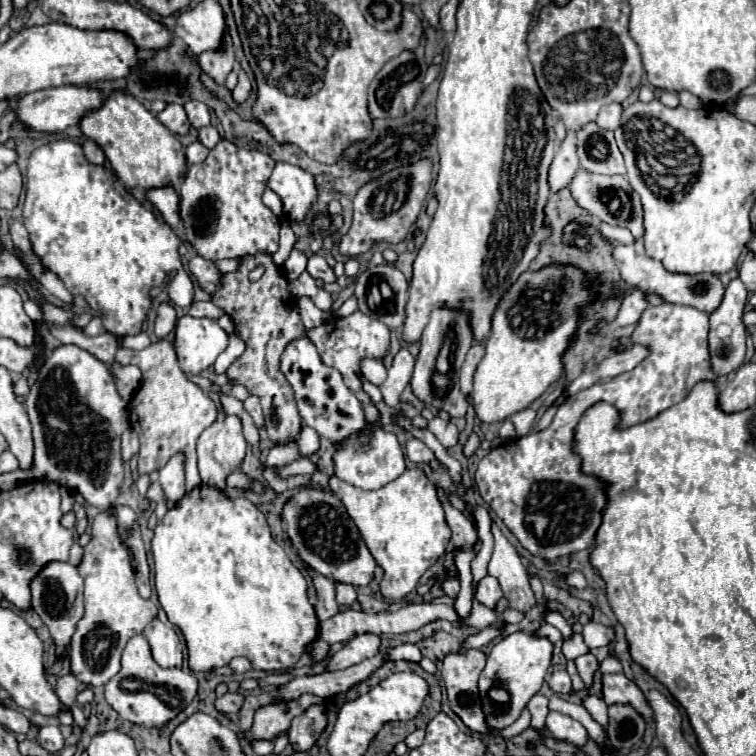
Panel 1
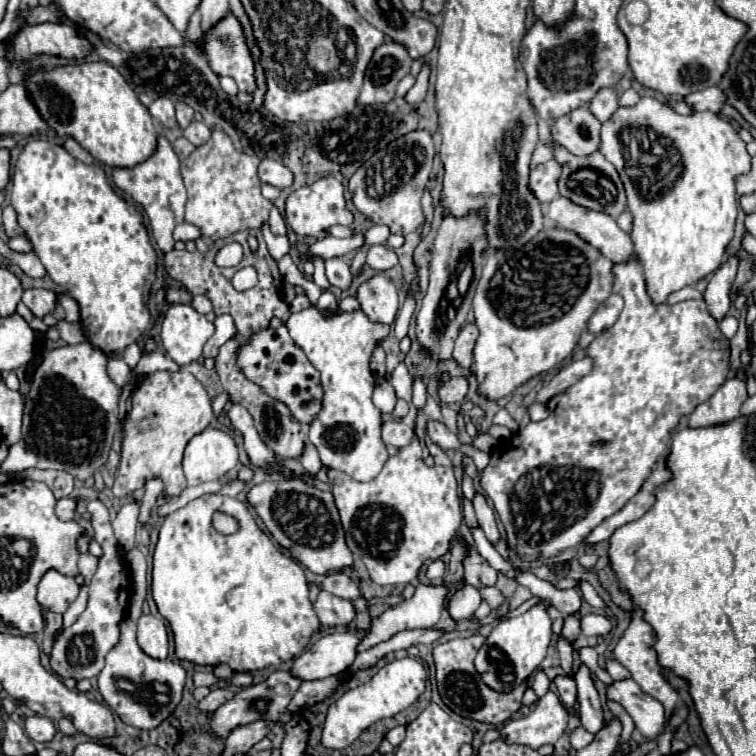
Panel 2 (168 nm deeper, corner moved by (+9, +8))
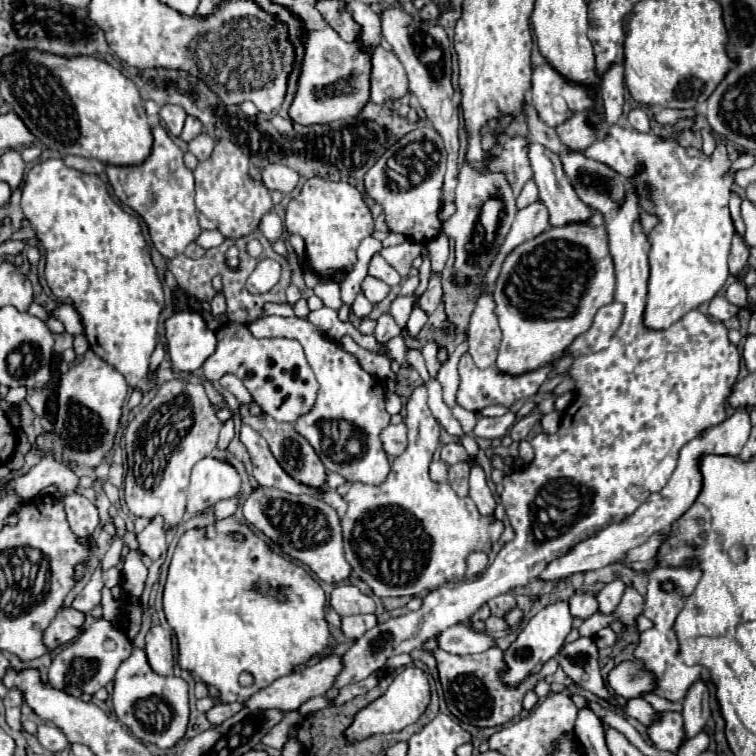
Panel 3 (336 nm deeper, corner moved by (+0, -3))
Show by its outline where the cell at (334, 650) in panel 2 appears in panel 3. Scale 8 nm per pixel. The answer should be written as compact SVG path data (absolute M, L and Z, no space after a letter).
M329 656L329 658L323 658L319 660L317 664L313 666L307 666L299 672L291 672L287 676L281 676L277 678L271 686L259 690L257 694L253 694L251 698L247 698L243 704L251 710L299 710L301 704L305 704L307 700L315 698L315 696L323 696L327 690L329 690L329 684L333 684L333 676L337 676L337 672L341 672L341 656Z

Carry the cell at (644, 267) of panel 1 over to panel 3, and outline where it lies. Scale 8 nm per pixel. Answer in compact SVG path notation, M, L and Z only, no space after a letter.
M529 142L527 148L527 156L533 168L533 180L539 188L539 202L545 204L545 208L549 210L549 224L551 226L561 226L561 224L569 224L573 220L587 220L589 218L589 206L585 206L575 188L571 186L571 182L567 180L565 172L563 172L563 164L559 160L559 156L551 150L547 150L545 146L537 144L537 142Z

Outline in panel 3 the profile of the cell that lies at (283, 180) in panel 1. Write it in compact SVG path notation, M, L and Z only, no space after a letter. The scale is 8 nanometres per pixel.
M269 164L263 168L261 172L261 180L263 184L269 188L269 190L279 190L283 194L291 192L295 186L297 186L297 172L291 170L289 166L283 166L283 164Z

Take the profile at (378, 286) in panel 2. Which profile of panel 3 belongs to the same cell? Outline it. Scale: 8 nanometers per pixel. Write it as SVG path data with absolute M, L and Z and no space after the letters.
M383 314L377 320L377 328L375 328L375 338L379 344L385 344L387 340L395 338L401 334L401 328L395 324L395 320L391 318L391 314Z

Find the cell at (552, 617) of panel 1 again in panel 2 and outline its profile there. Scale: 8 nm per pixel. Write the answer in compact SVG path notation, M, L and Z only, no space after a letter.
M558 635L556 649L558 649L558 653L560 653L560 665L562 665L564 673L566 673L566 675L570 675L570 669L572 669L572 653L574 653L574 649L572 649L570 641L568 641L566 637Z

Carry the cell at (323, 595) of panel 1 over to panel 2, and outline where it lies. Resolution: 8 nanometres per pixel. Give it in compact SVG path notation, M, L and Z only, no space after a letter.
M320 589L320 593L318 593L314 611L322 625L348 625L354 619L352 603L346 599L340 599L324 589Z

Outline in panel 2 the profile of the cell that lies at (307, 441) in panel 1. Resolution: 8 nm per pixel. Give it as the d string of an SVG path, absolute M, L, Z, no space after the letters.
M306 443L306 445L304 445L304 451L302 451L302 455L300 455L300 463L302 463L304 469L306 469L308 473L312 473L312 475L316 475L316 473L320 471L322 463L320 463L318 451L316 451L316 447L314 447L312 443Z

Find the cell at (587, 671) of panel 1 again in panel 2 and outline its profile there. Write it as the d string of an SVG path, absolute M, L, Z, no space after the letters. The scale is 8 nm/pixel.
M582 663L576 673L576 687L578 687L578 701L580 701L580 713L582 713L582 727L590 733L598 733L600 725L604 725L604 717L602 717L602 707L600 707L600 699L598 699L598 691L594 687L590 669Z

